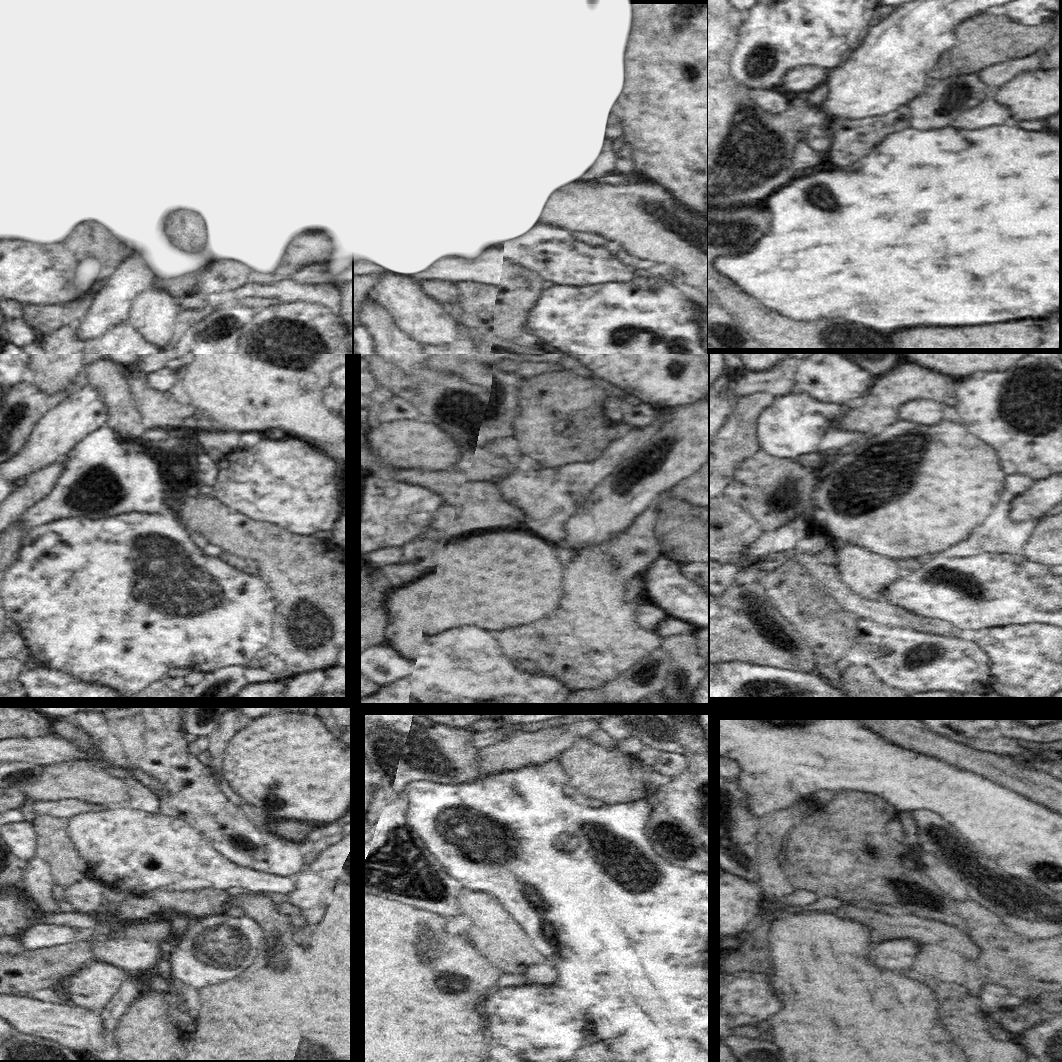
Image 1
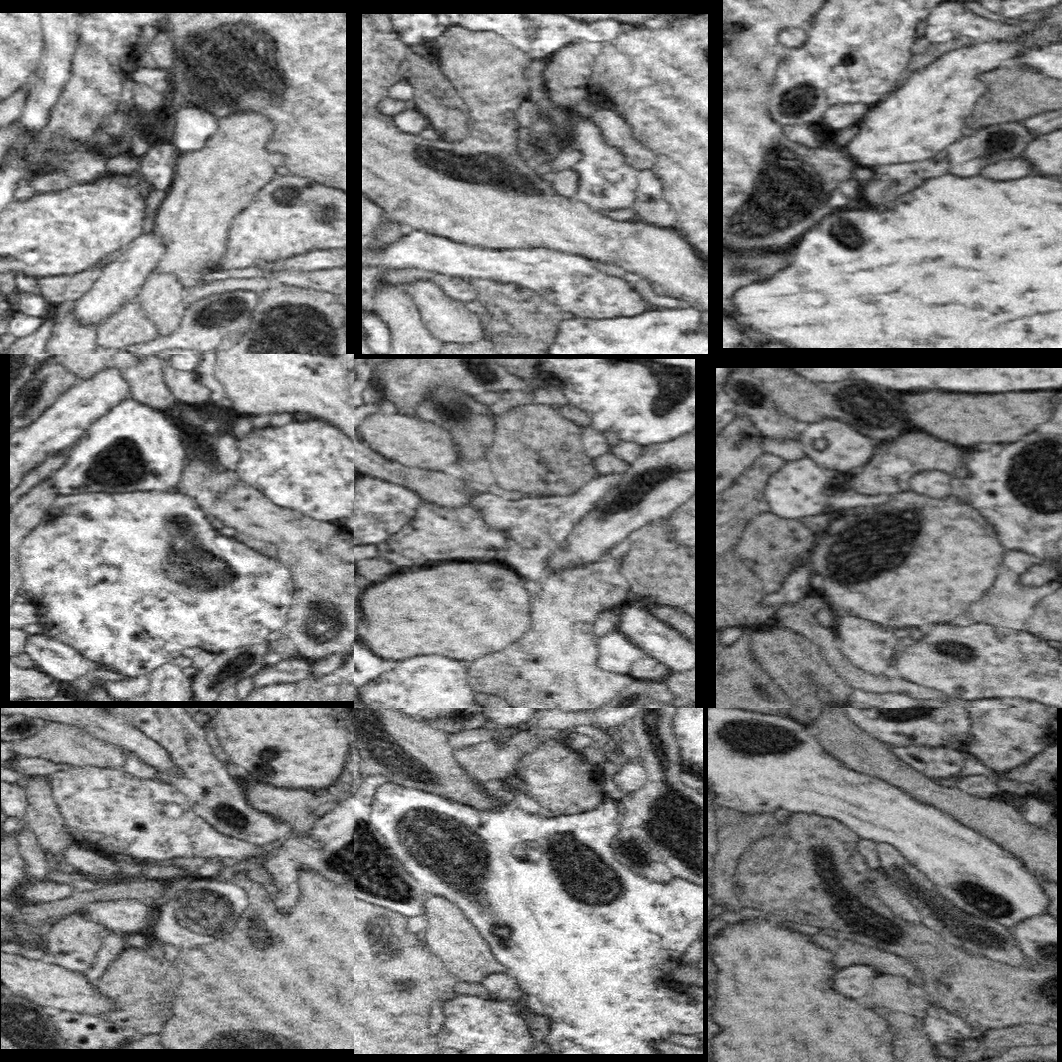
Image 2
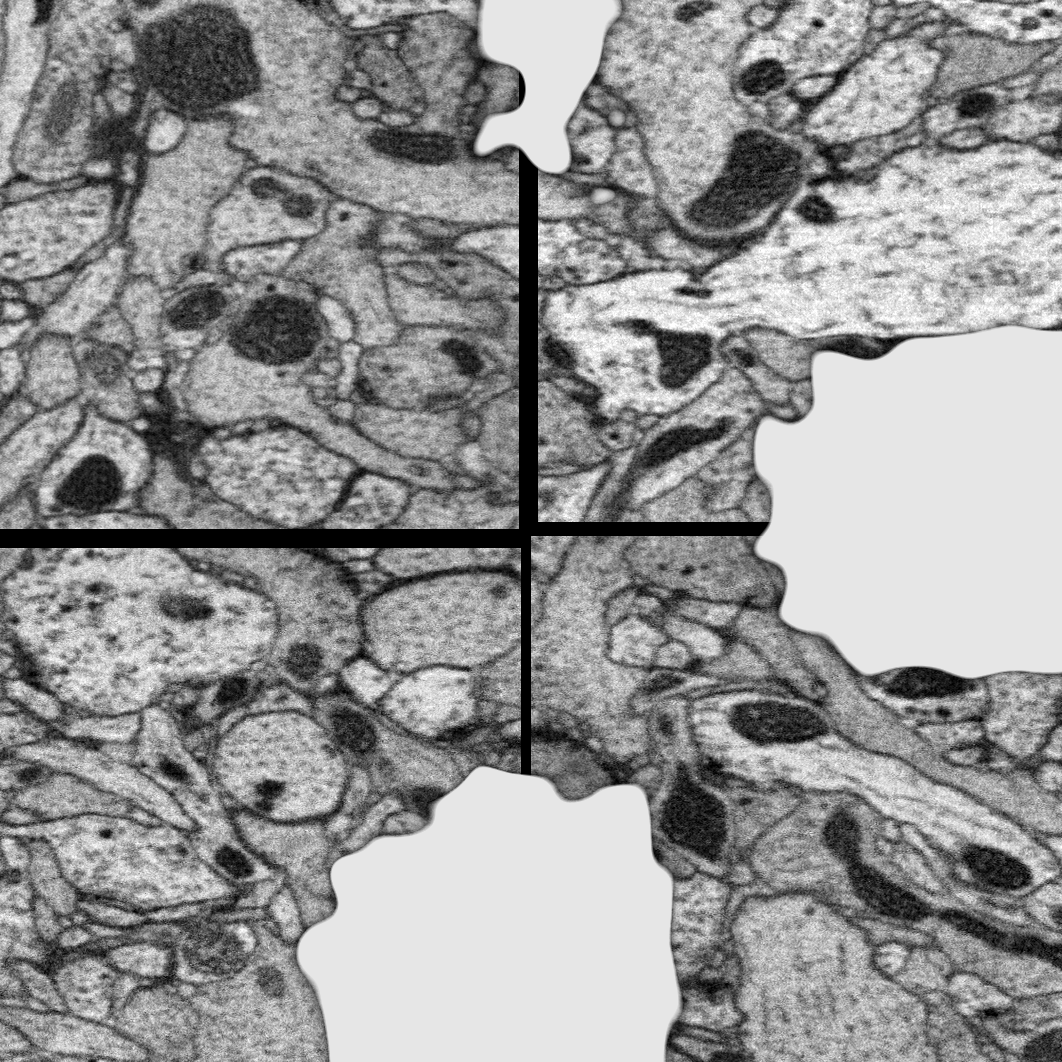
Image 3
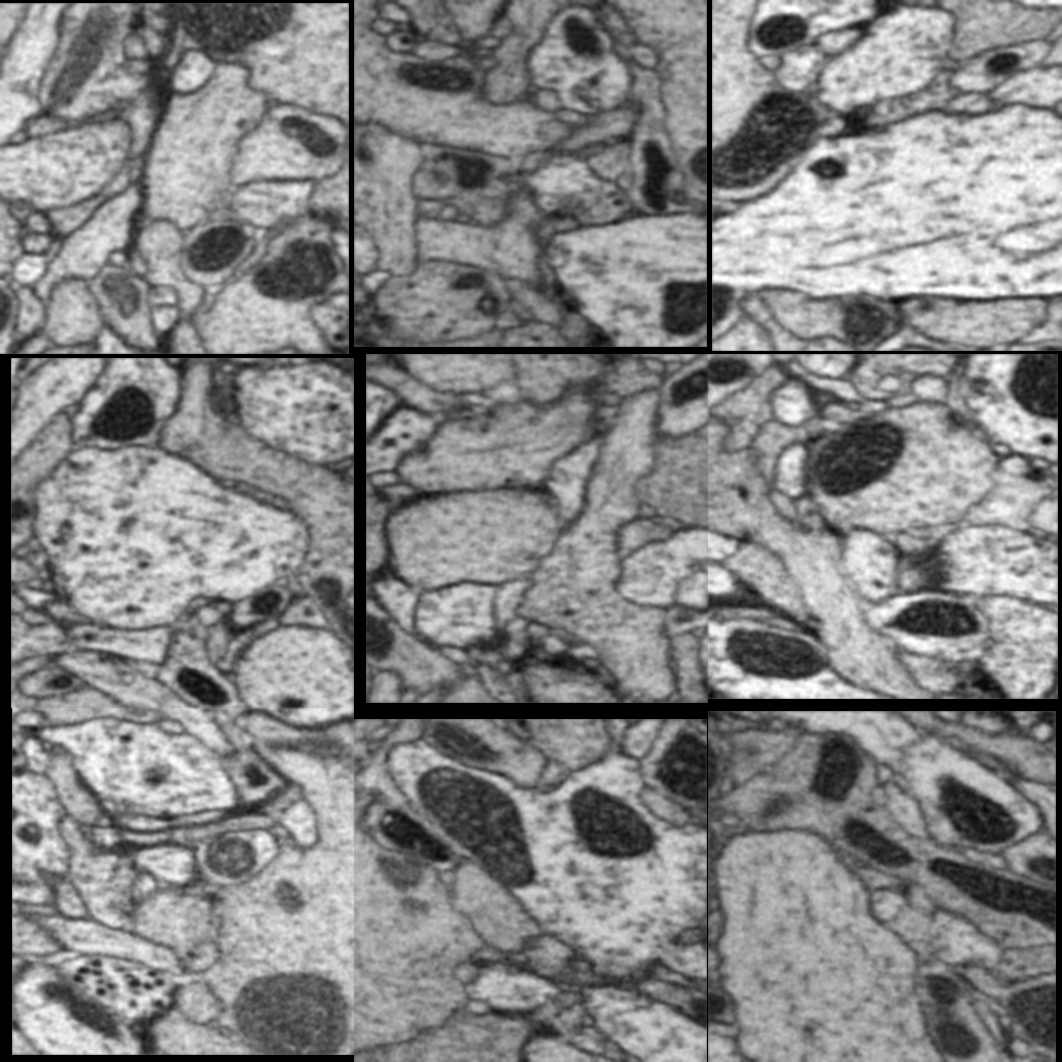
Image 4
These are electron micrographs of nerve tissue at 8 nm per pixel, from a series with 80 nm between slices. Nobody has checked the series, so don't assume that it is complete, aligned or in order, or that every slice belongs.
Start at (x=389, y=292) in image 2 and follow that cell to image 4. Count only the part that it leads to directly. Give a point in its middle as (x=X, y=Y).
(x=373, y=186)

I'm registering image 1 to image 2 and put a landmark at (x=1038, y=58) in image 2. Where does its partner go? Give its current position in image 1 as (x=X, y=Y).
(x=996, y=10)

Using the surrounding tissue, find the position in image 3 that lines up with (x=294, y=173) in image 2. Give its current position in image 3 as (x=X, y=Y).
(x=270, y=163)

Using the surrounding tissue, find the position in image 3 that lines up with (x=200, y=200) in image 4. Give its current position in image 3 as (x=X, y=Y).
(x=175, y=265)

